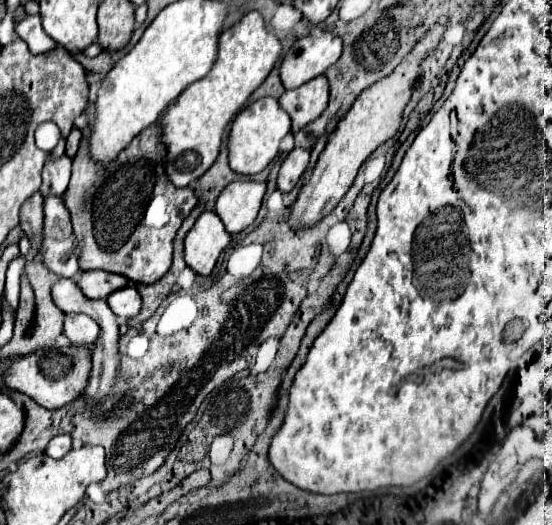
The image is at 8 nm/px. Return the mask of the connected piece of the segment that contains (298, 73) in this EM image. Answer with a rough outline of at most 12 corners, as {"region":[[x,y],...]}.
{"region":[[331,32],[299,38],[285,54],[285,88],[321,76],[341,56]]}

